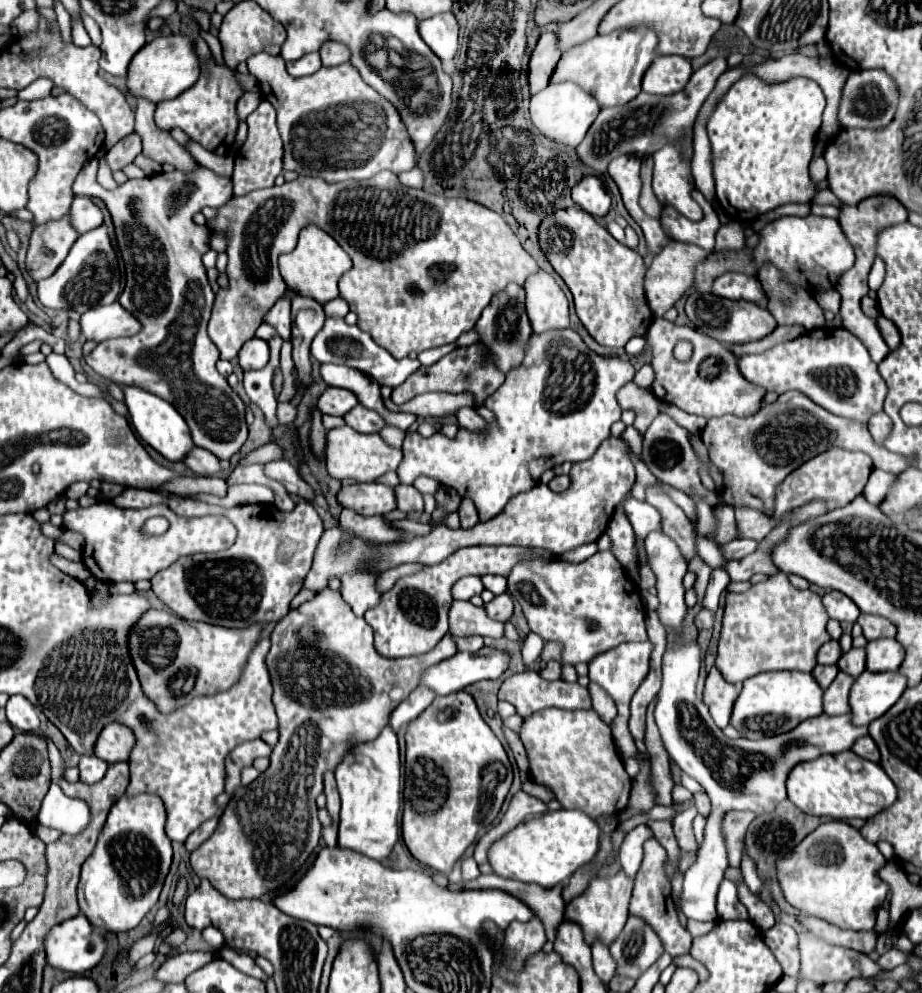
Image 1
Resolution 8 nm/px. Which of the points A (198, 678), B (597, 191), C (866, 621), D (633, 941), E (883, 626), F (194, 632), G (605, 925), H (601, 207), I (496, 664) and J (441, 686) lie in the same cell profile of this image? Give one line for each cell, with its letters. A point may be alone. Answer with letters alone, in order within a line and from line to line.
A F
B H
C E
D
G
I J

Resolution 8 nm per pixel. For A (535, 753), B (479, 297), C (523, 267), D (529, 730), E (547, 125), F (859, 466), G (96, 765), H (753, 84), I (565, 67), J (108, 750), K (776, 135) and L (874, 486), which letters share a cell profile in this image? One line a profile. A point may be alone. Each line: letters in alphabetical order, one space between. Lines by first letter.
A D
B C
E
F
G
H K
I
J
L

